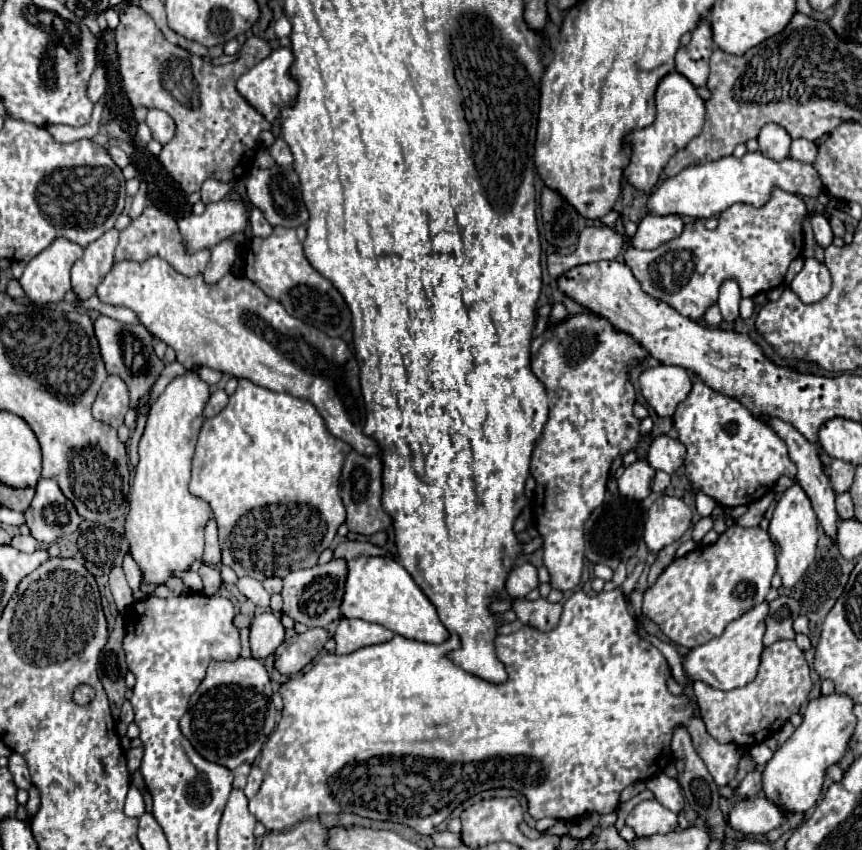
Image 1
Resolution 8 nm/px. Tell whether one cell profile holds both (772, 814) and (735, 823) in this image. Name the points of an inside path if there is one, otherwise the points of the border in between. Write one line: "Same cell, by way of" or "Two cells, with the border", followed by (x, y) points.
Same cell, by way of (748, 816)

